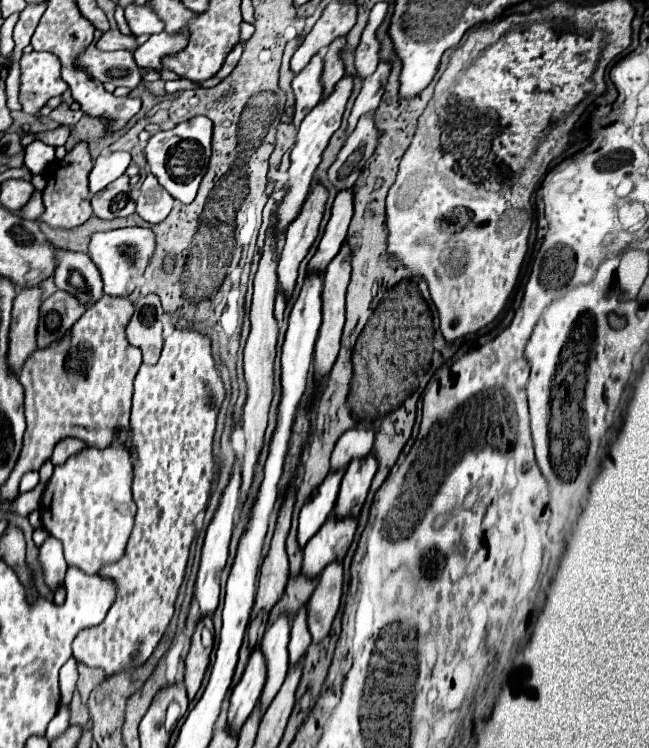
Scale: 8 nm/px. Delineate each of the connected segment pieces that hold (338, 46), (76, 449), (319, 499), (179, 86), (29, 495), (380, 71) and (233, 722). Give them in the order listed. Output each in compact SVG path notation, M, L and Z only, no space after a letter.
M345 36L335 38L325 54L325 70L323 70L323 96L327 96L331 92L331 88L339 82L339 78L343 78L345 74L345 66L341 60L341 50L345 48Z
M75 438L63 440L63 442L55 448L55 452L53 452L53 464L55 464L55 466L65 464L71 456L79 454L83 448L85 448L85 444L83 444L81 440L75 440Z
M343 470L331 472L321 482L321 486L307 498L305 506L301 508L301 512L299 512L299 534L297 534L301 548L309 542L311 536L315 536L315 532L323 526L323 522L333 512L341 478L343 478Z
M167 80L165 82L165 92L173 94L173 92L181 92L181 90L198 89L198 83L189 82L189 80Z
M39 482L33 490L25 492L25 494L19 494L17 500L11 506L11 512L17 512L21 516L29 516L33 510L40 508L45 486L45 484Z
M379 62L377 70L375 70L371 76L367 76L367 80L363 82L363 88L361 88L361 92L359 92L359 96L357 96L357 100L355 100L355 106L353 106L353 110L351 110L347 132L351 132L351 130L355 128L357 120L359 120L365 112L375 110L375 108L379 106L381 96L383 96L383 92L385 92L385 84L387 84L389 72L391 72L391 64L389 64L389 62Z
M257 646L251 656L249 664L243 672L241 682L235 686L229 698L229 718L227 724L231 726L231 732L239 732L245 720L249 718L251 710L259 702L259 696L263 692L263 680L267 680L267 664L263 660L263 652Z

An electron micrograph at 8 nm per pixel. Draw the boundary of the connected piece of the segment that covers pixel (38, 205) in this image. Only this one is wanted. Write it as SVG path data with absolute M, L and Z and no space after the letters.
M33 192L31 200L27 202L27 206L21 210L21 218L25 220L37 220L43 214L43 200L41 200L41 192Z

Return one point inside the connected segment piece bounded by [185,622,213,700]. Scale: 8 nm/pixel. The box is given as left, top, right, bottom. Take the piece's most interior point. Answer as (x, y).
(197, 660)

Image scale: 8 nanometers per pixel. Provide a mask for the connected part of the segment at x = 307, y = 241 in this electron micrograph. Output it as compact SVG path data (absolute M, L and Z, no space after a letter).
M313 182L311 192L303 204L303 210L299 210L299 216L295 216L291 226L287 226L287 232L285 232L287 240L281 250L279 268L277 268L279 288L285 292L287 298L295 288L297 268L317 238L325 202L327 202L325 186L321 182Z

